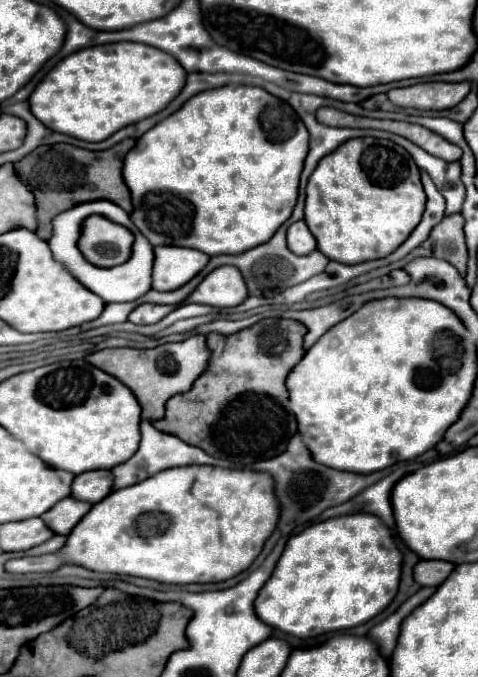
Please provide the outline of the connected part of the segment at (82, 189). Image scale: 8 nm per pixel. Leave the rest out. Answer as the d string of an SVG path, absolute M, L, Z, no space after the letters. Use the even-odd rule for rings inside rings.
M123 140L115 148L109 148L105 152L91 152L83 150L71 144L53 144L53 146L39 146L31 154L27 154L23 160L15 162L15 172L19 180L35 194L35 206L37 206L37 230L35 234L47 240L51 236L51 218L59 212L65 212L81 202L91 200L111 200L123 210L131 212L131 198L129 188L125 186L121 178L121 166L125 154L135 146L135 140ZM99 162L117 162L113 164L99 164ZM103 166L109 166L109 178L105 178Z

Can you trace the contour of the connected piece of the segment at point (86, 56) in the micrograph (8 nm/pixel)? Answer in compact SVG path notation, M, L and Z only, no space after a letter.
M115 42L115 44L101 44L83 48L67 58L63 58L33 90L29 96L31 112L37 120L41 120L47 128L85 140L85 142L101 142L115 134L117 130L125 128L127 124L135 124L145 120L157 112L161 112L173 98L179 96L187 72L171 58L171 54L155 50L147 44L139 42Z

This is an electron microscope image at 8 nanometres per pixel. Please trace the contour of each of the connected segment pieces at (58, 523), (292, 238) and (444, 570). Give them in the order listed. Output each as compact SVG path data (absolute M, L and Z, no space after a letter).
M63 498L59 506L53 506L51 510L47 510L47 514L43 514L43 522L47 522L47 528L53 530L55 534L67 536L73 530L73 526L87 514L89 508L91 508L89 502Z
M303 220L289 226L289 230L287 230L287 246L289 246L289 250L293 254L299 254L299 256L307 256L317 248L313 234L309 232L309 228L307 228L307 224Z
M421 560L413 568L413 578L421 586L439 586L451 574L453 568L455 568L455 564L451 564L451 562Z

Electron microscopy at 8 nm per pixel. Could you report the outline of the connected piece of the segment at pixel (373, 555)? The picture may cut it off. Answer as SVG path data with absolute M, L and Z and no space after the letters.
M371 514L337 516L325 522L311 524L303 534L295 534L287 540L287 546L265 586L255 600L255 614L267 626L281 630L283 634L297 638L315 638L325 632L347 630L365 624L379 612L383 612L395 598L401 576L401 552L395 546L393 532Z

